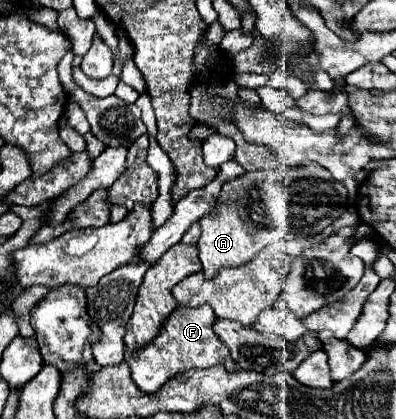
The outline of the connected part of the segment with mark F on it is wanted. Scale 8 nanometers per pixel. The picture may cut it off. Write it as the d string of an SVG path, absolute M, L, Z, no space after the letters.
M177 306L175 312L171 312L161 328L159 334L143 348L139 350L125 350L125 362L131 368L131 378L133 382L147 394L157 392L169 378L191 370L191 368L207 368L207 366L217 366L223 364L231 368L231 372L241 370L237 362L233 362L229 348L221 344L219 336L213 332L217 316L211 306L197 306L197 308L187 308L187 306Z

